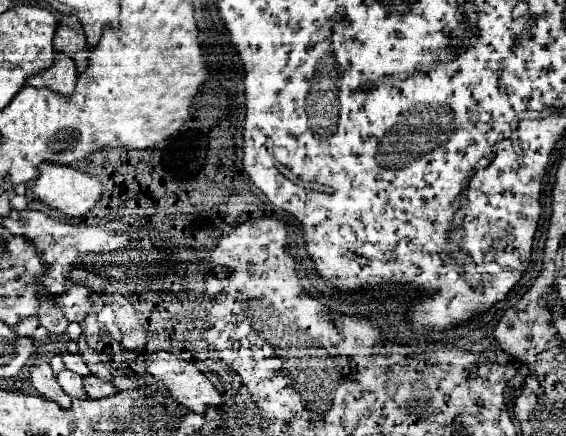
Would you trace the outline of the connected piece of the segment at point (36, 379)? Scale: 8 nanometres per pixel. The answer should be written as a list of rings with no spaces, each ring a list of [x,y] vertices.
[[[47,362],[31,366],[29,380],[31,380],[31,388],[37,390],[39,396],[53,400],[59,408],[71,408],[71,396],[67,396],[63,392],[63,388],[57,384],[57,380],[51,372],[51,366]]]

